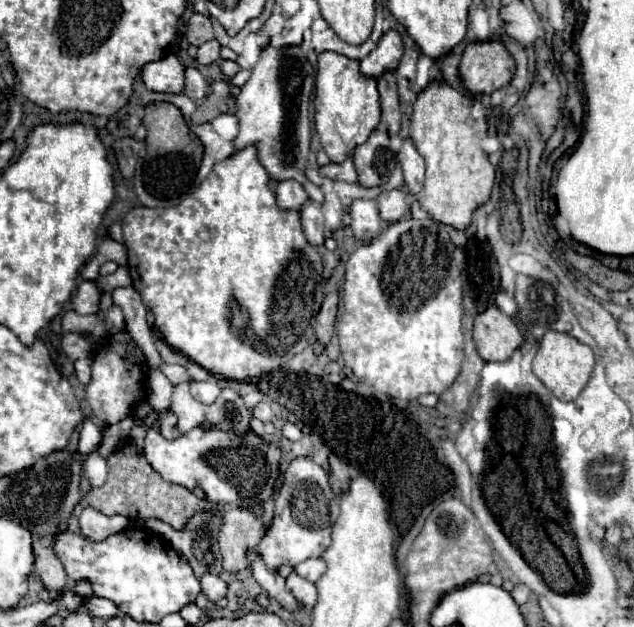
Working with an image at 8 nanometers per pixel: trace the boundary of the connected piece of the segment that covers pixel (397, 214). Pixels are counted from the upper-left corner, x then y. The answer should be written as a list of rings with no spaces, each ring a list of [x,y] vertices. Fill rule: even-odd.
[[[406,189],[382,191],[378,197],[378,207],[380,207],[380,215],[384,221],[398,221],[408,211]]]

